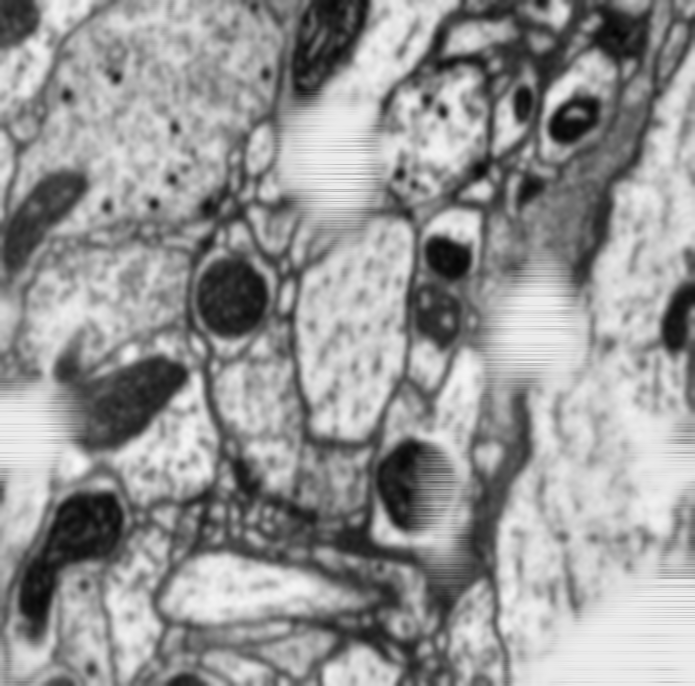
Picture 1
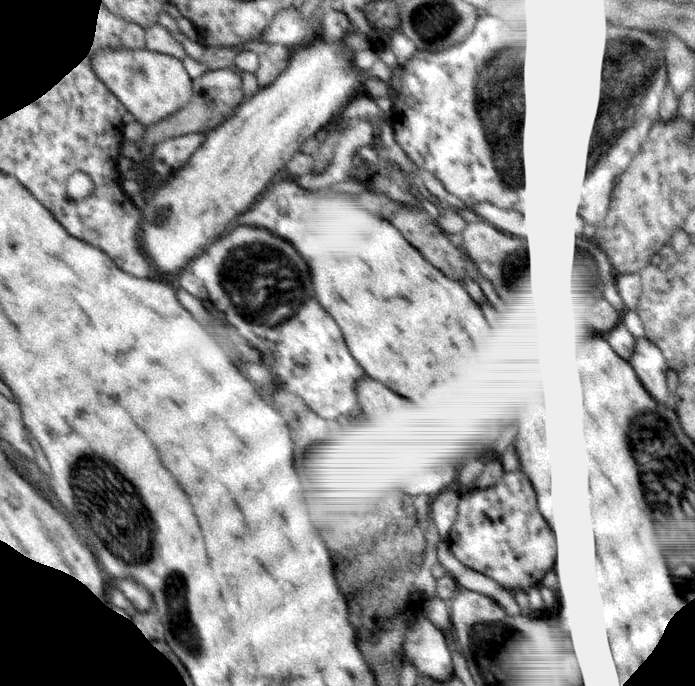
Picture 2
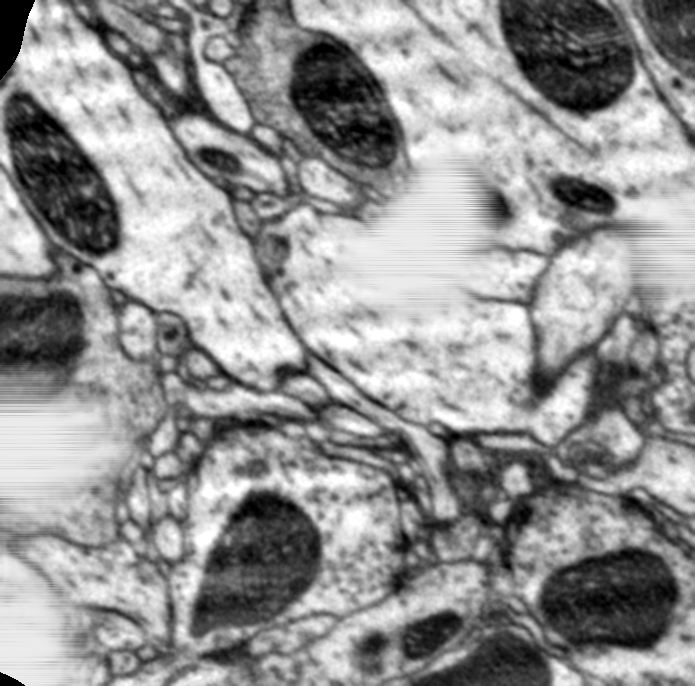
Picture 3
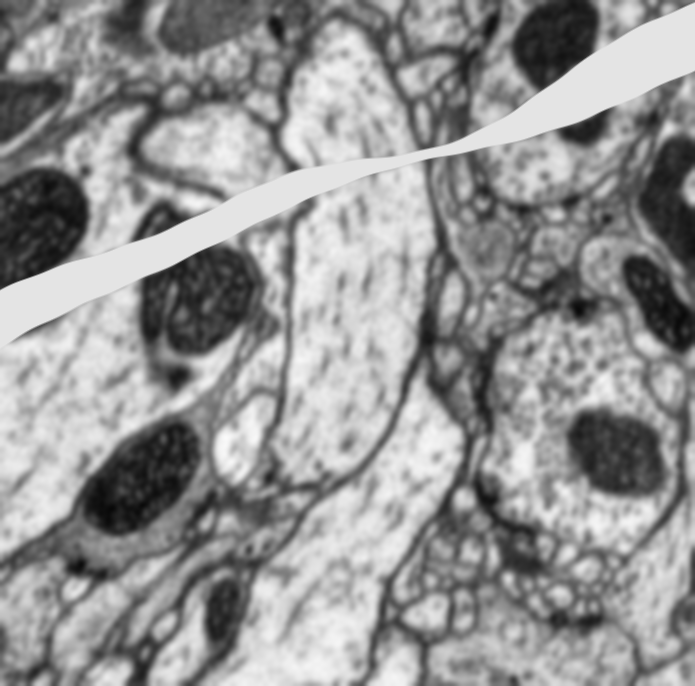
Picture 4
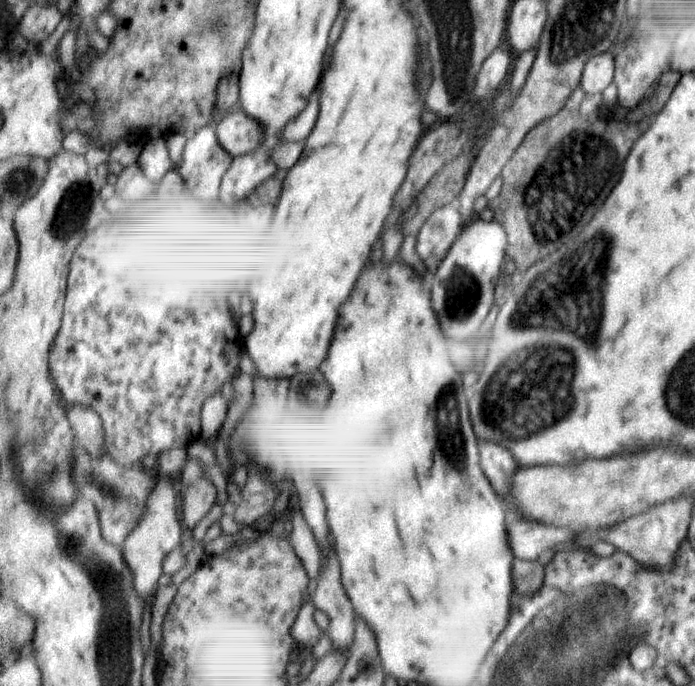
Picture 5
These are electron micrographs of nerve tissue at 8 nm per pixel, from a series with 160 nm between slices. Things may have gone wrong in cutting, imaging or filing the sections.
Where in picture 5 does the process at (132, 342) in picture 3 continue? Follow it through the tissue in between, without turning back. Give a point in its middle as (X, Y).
(239, 135)

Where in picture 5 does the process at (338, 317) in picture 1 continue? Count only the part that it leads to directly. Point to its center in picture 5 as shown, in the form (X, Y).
(427, 556)

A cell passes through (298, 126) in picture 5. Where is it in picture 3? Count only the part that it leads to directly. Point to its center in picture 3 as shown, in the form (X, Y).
(173, 336)

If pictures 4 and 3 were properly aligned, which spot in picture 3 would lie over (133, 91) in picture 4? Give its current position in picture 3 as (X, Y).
(674, 179)

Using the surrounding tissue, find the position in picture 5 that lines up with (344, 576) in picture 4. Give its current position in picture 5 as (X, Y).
(348, 146)

